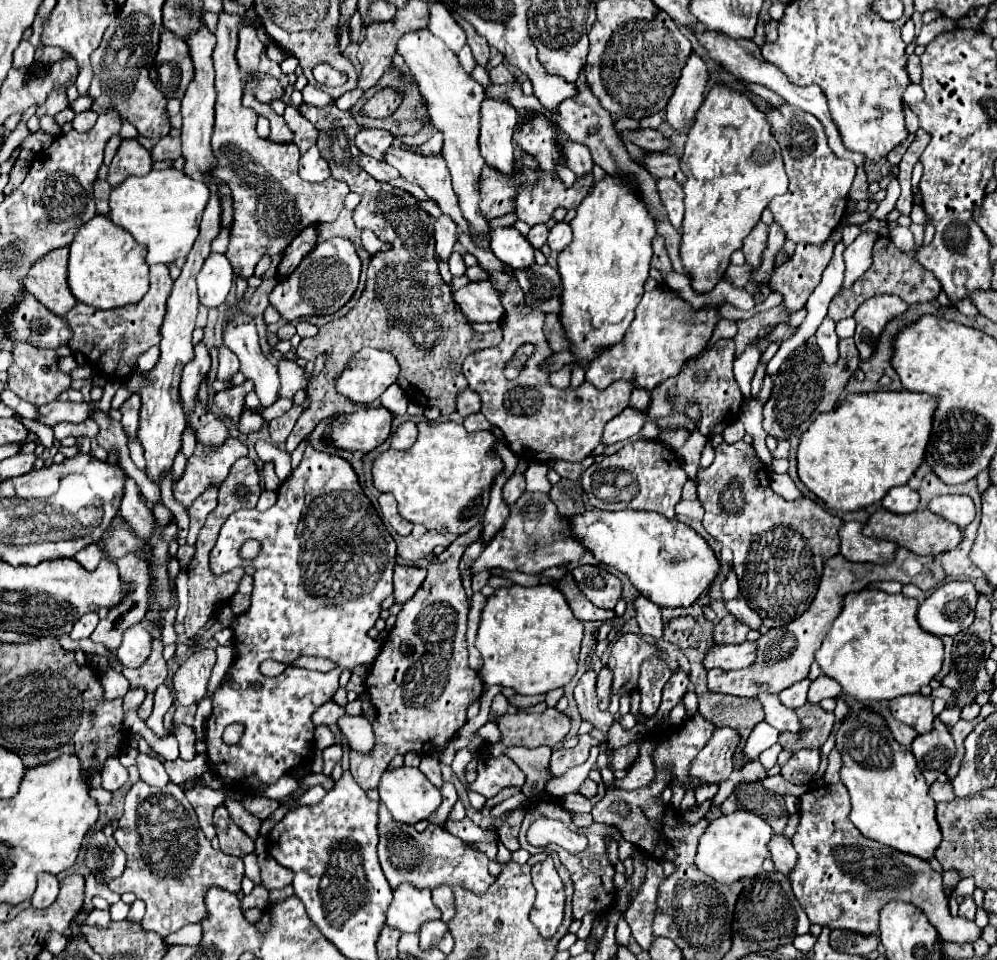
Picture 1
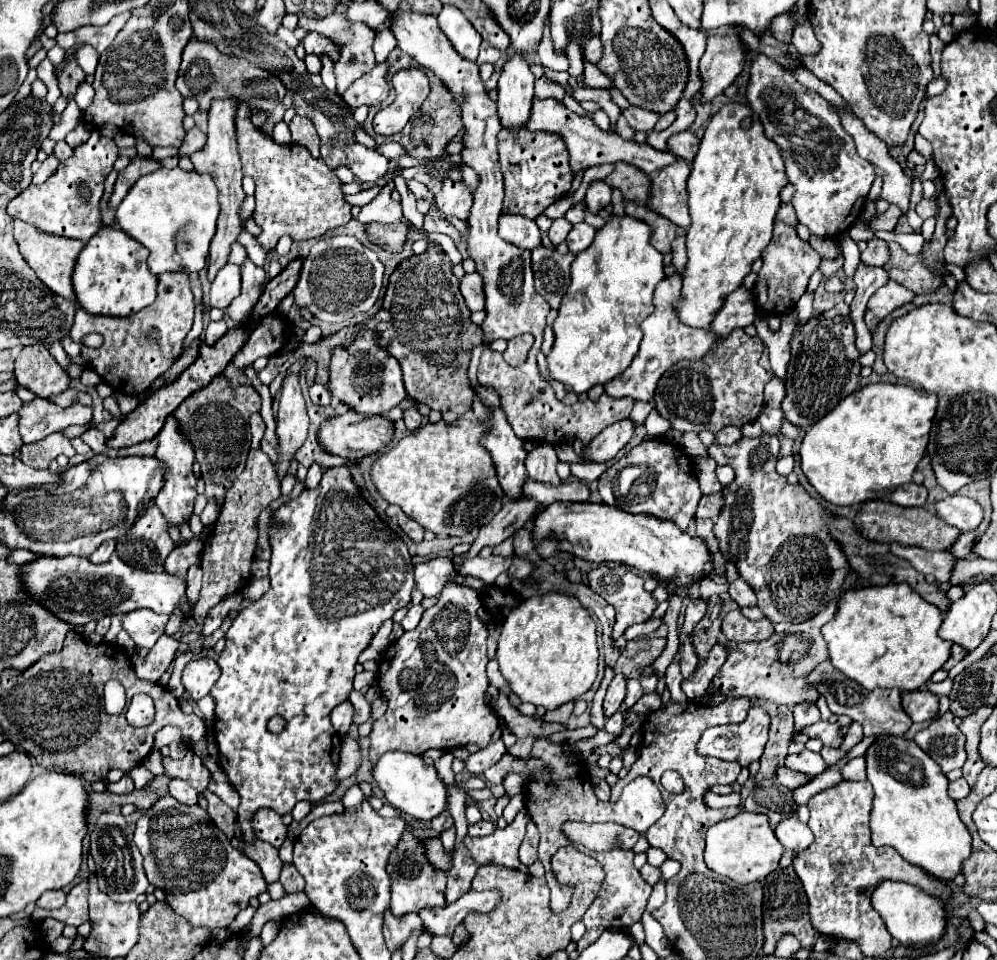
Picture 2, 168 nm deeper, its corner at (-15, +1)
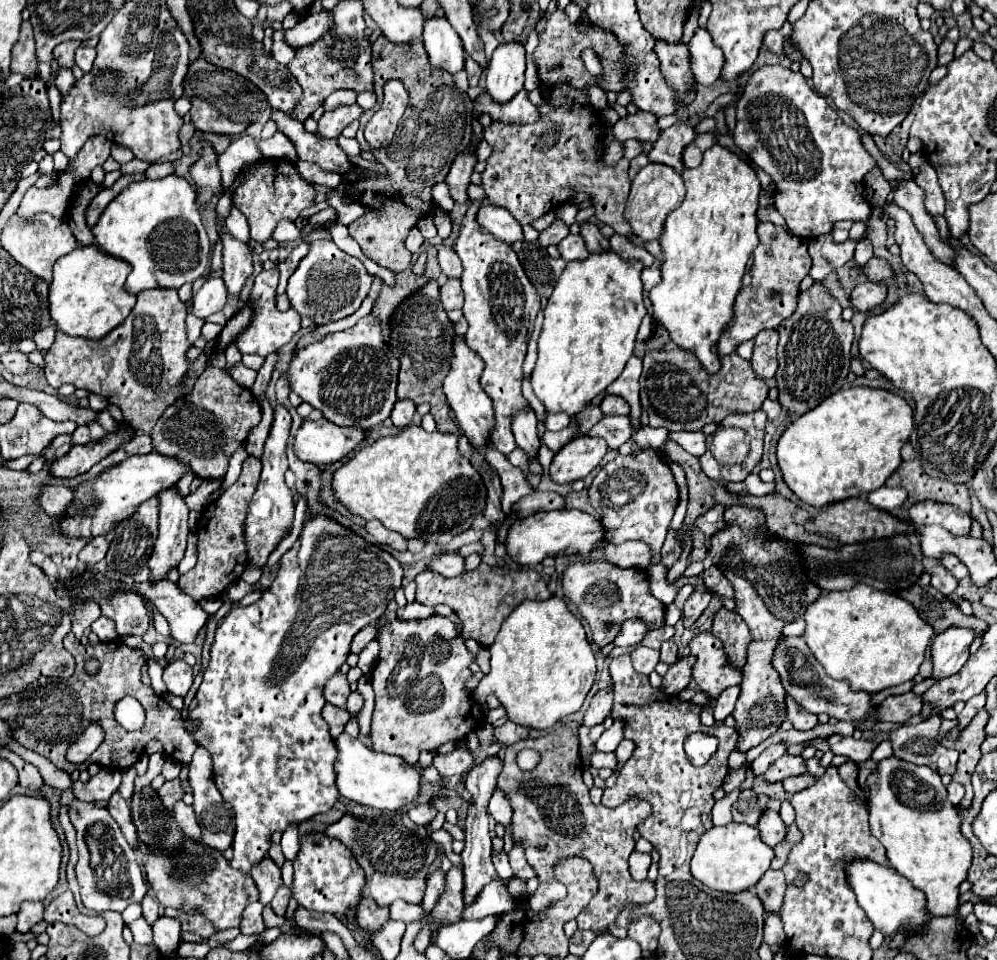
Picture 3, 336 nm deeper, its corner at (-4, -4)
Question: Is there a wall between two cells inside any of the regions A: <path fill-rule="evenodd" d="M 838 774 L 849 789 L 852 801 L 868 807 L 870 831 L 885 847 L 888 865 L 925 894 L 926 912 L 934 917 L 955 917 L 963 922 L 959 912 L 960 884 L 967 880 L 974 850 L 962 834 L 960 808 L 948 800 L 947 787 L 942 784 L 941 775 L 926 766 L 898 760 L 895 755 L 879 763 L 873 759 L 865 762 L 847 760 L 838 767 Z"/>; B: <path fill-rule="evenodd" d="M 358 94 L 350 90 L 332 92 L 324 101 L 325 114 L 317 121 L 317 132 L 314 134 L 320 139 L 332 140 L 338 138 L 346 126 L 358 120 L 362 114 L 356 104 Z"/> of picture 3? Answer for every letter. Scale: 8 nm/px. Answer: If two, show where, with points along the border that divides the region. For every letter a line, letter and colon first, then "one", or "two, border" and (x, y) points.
A: two, border (878, 763), (877, 768), (867, 778), (869, 789), (868, 806)
B: two, border (355, 104), (340, 105), (325, 112)

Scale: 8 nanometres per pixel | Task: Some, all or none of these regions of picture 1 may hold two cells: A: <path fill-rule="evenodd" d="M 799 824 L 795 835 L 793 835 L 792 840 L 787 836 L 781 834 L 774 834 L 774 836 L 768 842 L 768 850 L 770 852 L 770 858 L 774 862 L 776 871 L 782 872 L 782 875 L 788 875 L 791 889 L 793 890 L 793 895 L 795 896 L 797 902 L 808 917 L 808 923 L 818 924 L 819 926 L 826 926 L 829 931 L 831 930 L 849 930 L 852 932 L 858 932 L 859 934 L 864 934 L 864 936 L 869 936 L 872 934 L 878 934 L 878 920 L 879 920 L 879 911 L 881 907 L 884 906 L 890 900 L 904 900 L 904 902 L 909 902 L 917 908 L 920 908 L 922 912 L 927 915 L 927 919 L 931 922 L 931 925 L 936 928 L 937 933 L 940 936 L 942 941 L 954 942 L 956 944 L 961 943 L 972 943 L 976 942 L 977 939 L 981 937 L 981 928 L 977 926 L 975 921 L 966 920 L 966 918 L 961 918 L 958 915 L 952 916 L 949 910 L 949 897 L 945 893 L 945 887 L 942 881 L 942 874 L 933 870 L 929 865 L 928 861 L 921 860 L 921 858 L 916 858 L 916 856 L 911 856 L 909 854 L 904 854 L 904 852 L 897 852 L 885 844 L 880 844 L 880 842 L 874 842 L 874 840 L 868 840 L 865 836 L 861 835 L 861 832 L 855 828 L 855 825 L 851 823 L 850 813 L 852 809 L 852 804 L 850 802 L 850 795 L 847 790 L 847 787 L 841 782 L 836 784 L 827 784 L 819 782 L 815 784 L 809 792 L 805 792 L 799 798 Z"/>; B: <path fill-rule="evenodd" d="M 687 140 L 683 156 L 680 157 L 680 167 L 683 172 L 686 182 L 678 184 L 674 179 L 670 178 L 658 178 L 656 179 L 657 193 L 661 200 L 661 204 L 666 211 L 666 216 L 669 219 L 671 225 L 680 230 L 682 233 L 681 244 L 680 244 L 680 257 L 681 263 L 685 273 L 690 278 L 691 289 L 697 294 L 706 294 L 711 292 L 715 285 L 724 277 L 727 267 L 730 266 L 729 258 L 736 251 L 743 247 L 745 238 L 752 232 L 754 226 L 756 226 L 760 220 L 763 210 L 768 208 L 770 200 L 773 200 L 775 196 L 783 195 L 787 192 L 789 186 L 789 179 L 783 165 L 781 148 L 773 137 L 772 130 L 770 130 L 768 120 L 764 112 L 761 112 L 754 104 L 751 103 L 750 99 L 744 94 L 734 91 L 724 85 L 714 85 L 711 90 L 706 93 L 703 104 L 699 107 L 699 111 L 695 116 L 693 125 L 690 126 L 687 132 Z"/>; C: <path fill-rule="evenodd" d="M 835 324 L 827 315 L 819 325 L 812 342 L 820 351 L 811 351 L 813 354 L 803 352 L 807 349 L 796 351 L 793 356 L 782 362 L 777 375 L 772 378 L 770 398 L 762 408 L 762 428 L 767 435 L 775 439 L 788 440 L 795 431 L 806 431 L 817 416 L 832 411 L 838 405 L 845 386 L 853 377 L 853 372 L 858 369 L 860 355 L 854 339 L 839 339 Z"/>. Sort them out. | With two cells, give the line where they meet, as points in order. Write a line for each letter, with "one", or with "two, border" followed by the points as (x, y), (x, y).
A: two, border (792, 840), (791, 842), (797, 856), (794, 865), (787, 874)
B: two, border (681, 184), (683, 215), (681, 217), (680, 229)
C: two, border (839, 339), (837, 342), (837, 356), (831, 364), (820, 352)

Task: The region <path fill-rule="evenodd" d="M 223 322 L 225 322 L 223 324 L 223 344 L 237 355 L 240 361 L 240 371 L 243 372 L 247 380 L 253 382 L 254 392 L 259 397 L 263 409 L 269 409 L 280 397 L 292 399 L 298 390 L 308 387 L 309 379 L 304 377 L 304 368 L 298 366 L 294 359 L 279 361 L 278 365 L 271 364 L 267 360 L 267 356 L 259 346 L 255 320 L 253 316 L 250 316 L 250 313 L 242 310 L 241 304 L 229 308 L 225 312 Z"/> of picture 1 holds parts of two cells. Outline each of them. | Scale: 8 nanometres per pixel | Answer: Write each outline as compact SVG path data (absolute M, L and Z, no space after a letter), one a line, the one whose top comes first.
M241 304L229 308L225 312L225 322L223 324L223 344L229 348L231 352L237 355L240 361L240 371L243 372L245 378L254 384L254 392L256 392L261 401L263 409L269 409L273 406L277 399L280 398L280 378L278 374L278 365L271 364L267 360L267 356L261 351L259 346L259 335L253 316L242 310Z
M294 359L279 361L278 374L280 378L280 397L292 399L298 390L308 387L309 379L304 377L304 368L298 366Z

